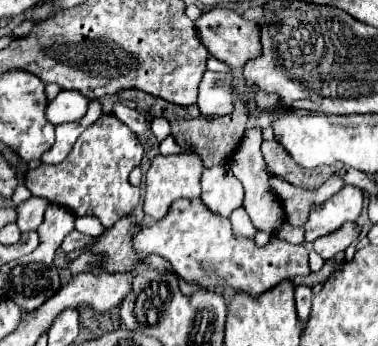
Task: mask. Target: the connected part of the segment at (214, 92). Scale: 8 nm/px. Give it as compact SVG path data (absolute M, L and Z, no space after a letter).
M206 72L200 82L200 96L198 96L198 108L202 114L208 116L224 116L232 112L232 100L234 100L234 88L230 88L230 76L218 74L218 72Z

